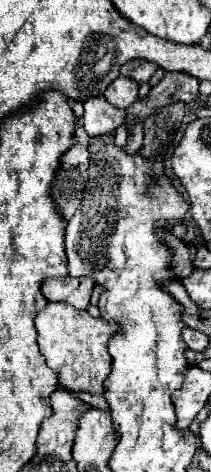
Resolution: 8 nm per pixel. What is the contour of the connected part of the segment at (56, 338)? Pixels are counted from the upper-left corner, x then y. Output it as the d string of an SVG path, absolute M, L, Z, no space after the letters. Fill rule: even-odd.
M49 303L37 317L35 327L39 331L37 343L41 353L47 359L47 365L59 373L59 383L69 391L87 391L91 395L105 393L105 379L111 371L111 355L107 353L107 345L111 337L117 333L119 325L105 319L95 319L87 311L73 309L65 303Z

